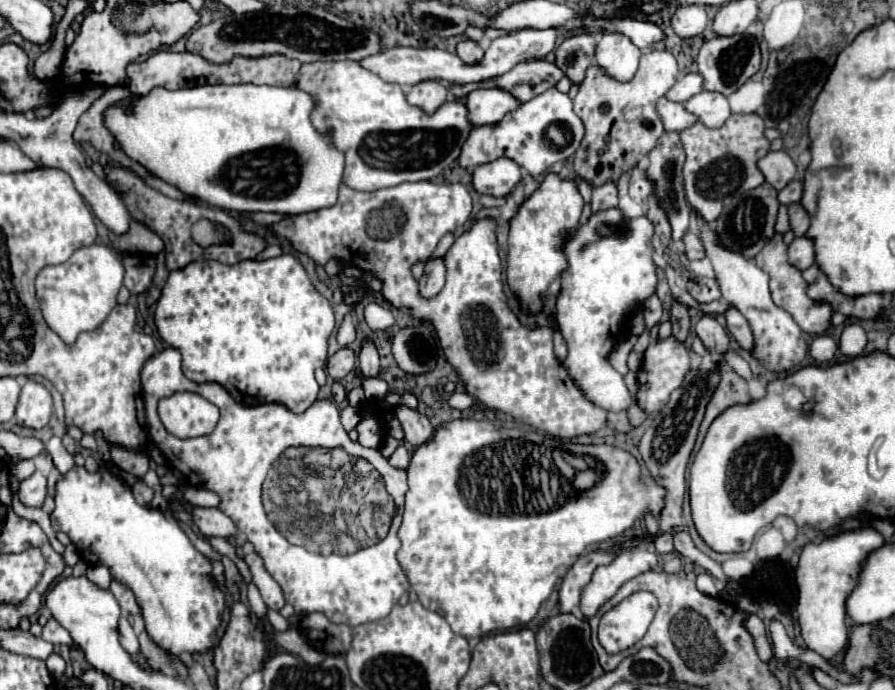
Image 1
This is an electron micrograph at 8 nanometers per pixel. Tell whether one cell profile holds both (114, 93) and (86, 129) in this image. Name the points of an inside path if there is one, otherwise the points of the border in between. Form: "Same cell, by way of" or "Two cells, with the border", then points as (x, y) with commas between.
Same cell, by way of (85, 128)

